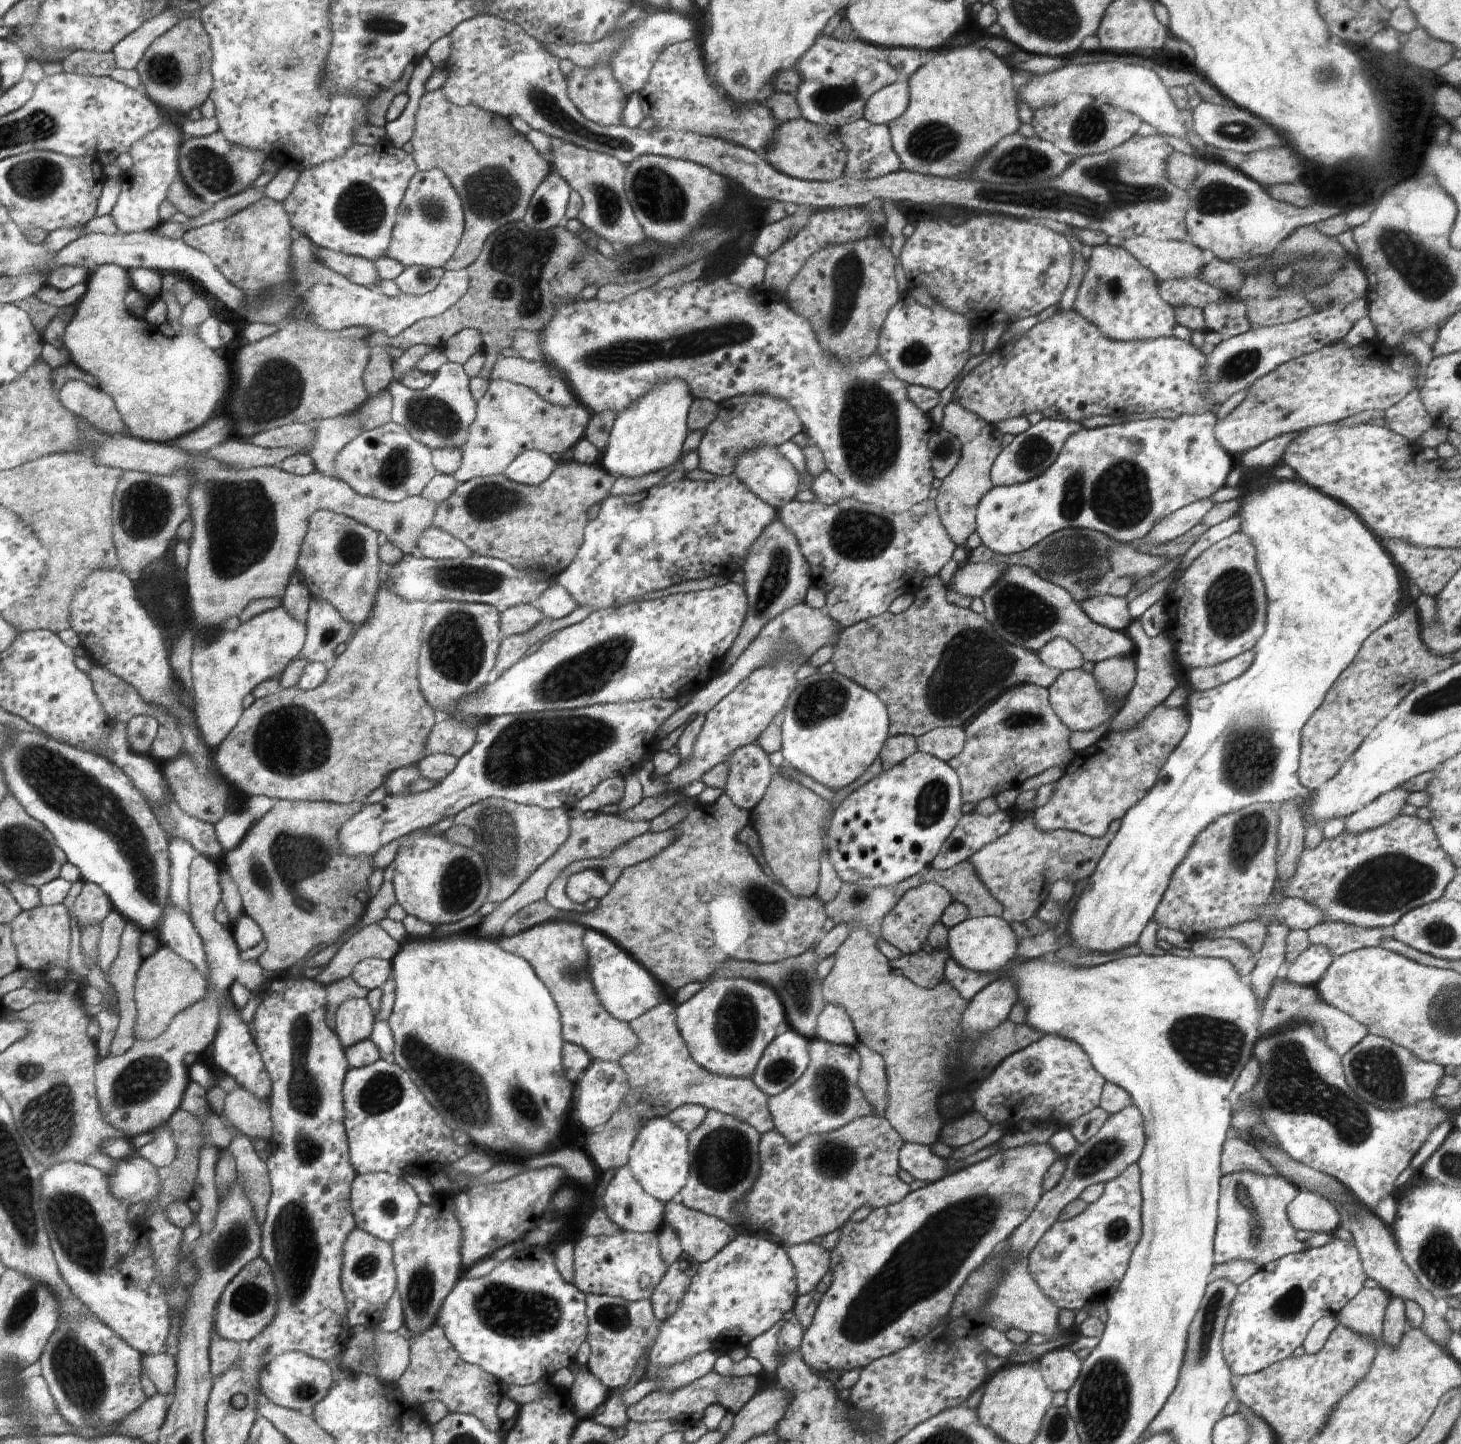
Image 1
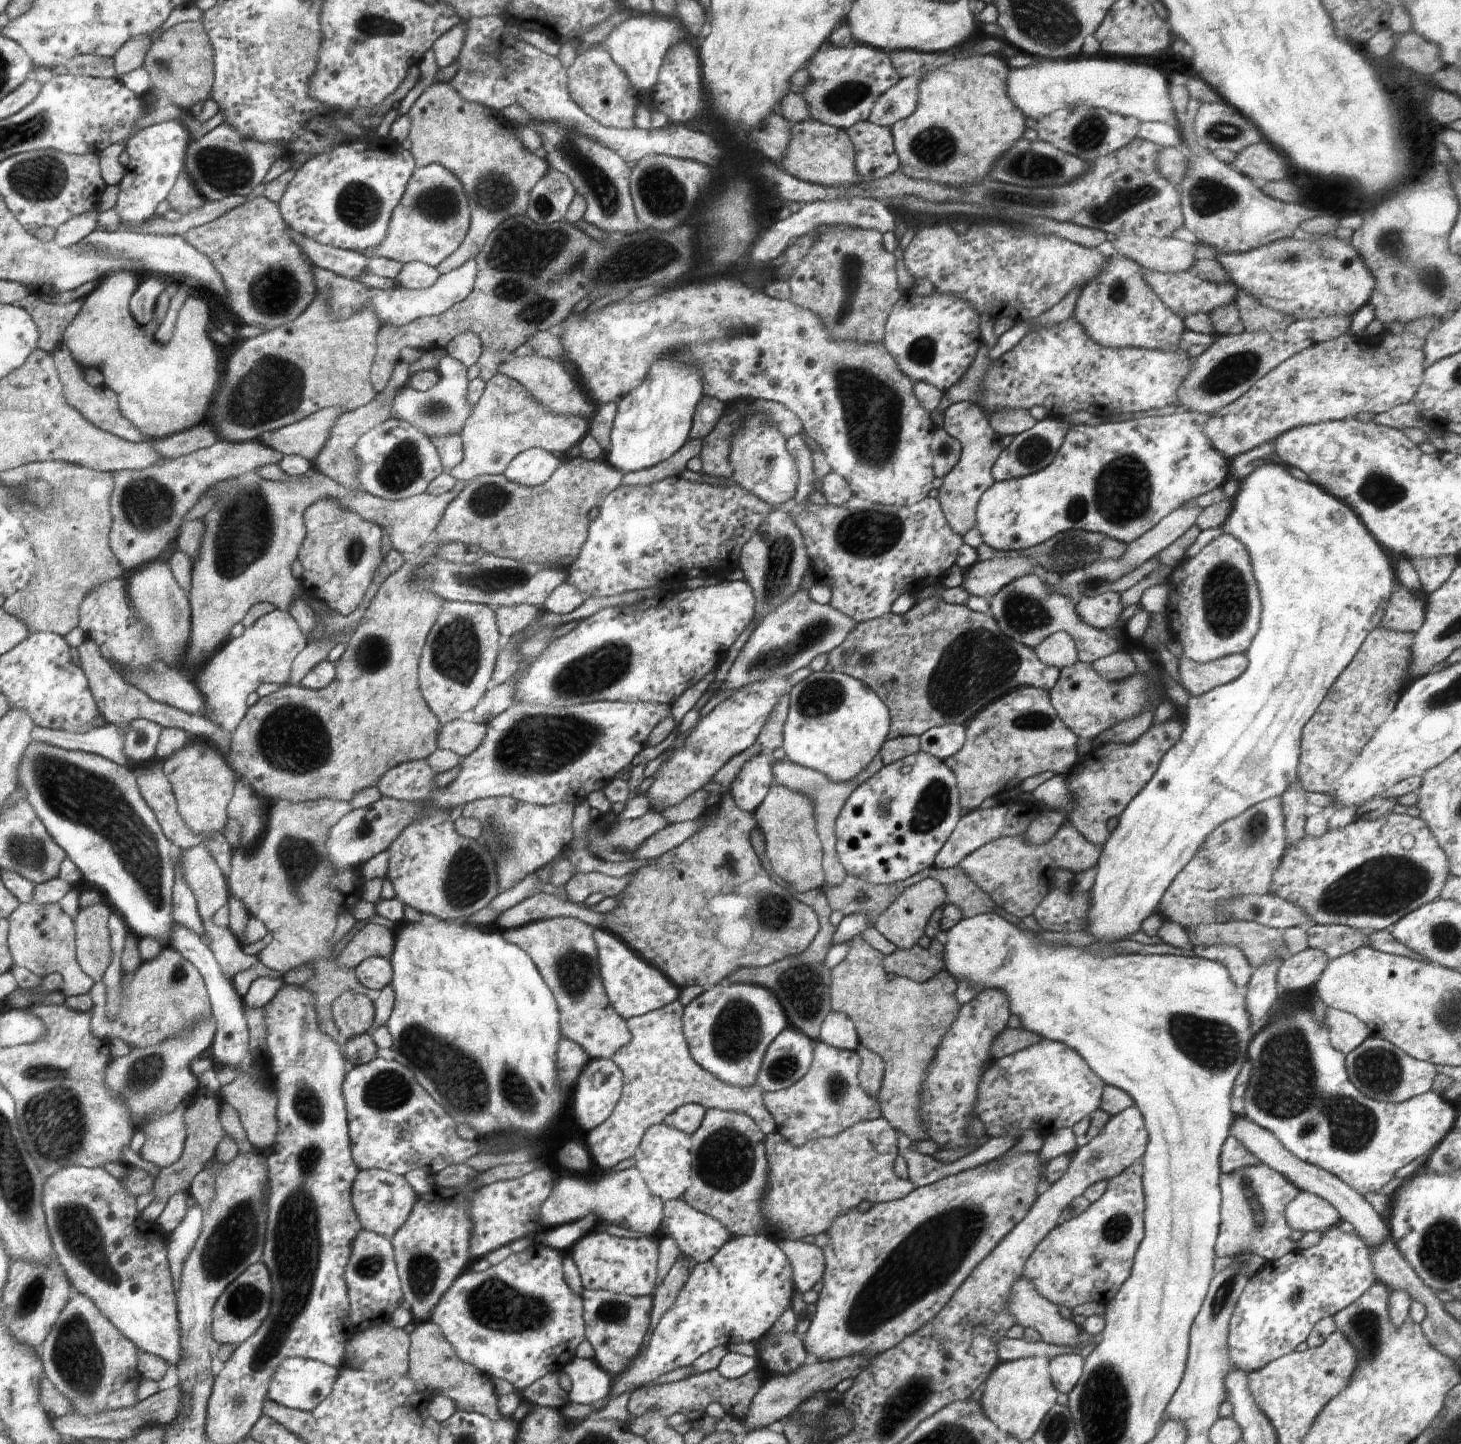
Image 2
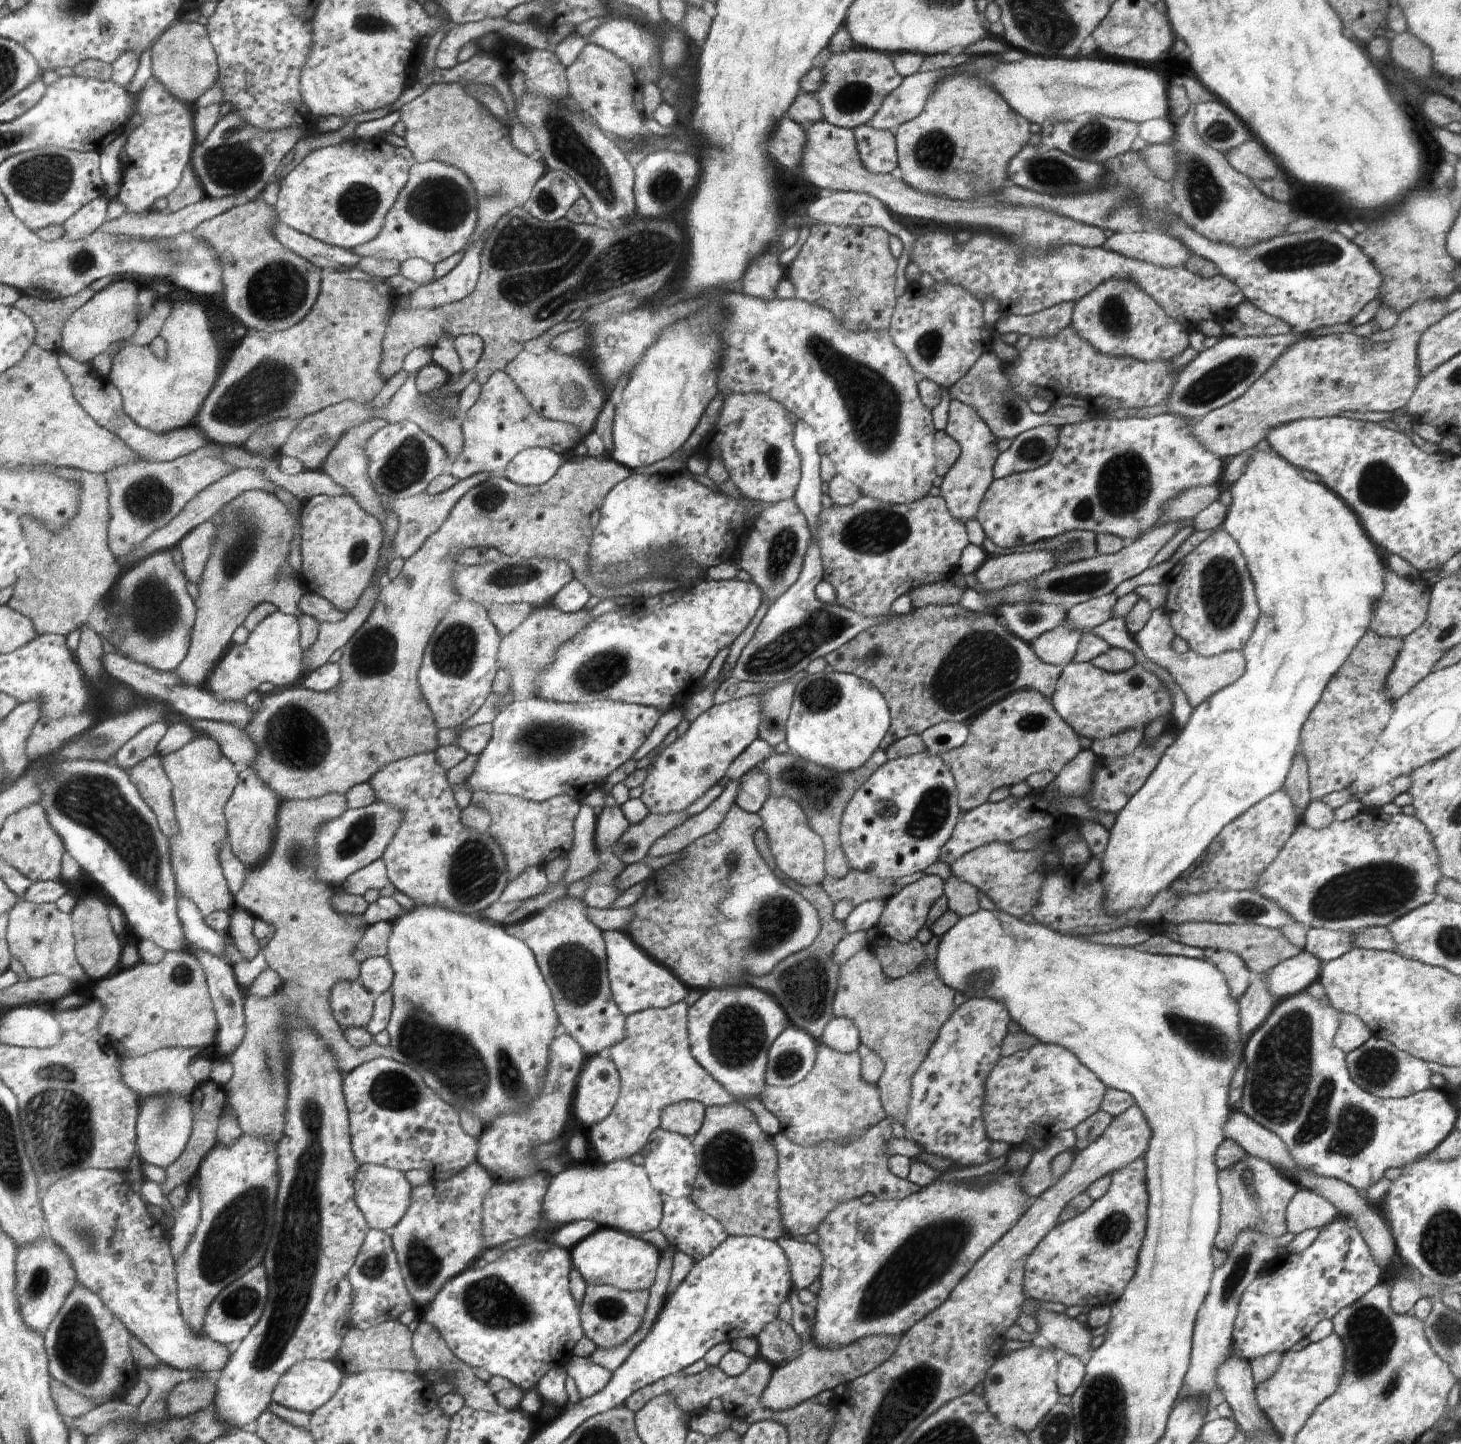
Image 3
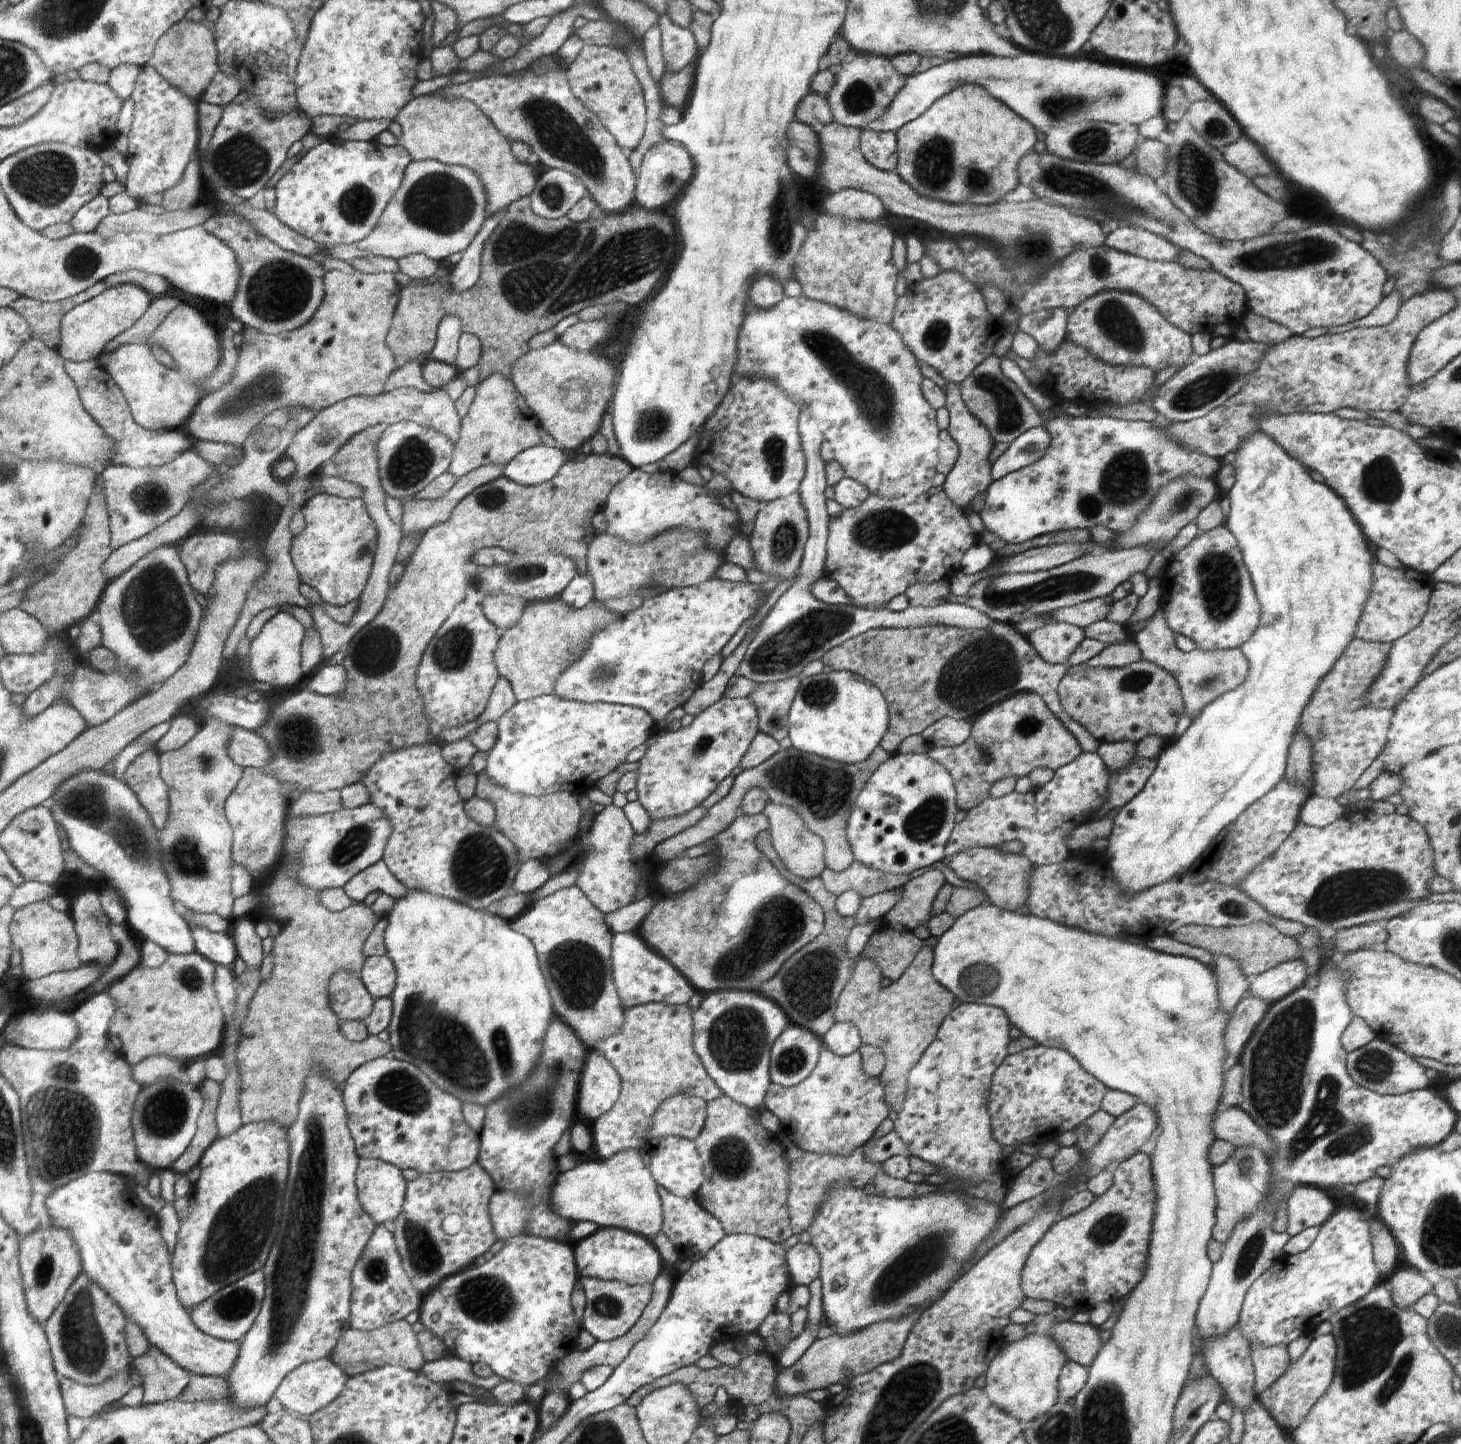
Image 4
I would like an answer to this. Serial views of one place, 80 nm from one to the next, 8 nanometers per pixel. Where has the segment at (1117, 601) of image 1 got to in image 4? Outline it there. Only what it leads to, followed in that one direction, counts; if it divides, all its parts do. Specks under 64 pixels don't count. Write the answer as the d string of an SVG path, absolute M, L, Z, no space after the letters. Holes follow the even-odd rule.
M1100 597L1084 601L1070 608L1052 611L1050 614L1053 616L1054 622L1070 623L1085 629L1087 626L1093 625L1094 622L1103 621L1111 606L1107 597Z

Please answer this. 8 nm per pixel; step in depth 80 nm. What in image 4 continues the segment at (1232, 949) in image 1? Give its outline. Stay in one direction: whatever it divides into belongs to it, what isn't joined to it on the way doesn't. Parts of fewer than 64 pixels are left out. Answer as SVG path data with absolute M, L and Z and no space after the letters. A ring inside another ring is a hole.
M1213 955L1213 964L1217 976L1218 996L1224 1010L1229 1013L1244 998L1251 985L1240 963L1226 955Z

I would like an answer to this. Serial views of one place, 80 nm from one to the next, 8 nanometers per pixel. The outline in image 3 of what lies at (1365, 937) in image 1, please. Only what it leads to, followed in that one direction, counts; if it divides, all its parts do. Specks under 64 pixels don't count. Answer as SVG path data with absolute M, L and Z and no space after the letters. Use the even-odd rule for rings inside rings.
M1310 927L1306 931L1304 950L1315 954L1322 963L1339 958L1354 949L1352 933L1344 930L1324 930L1324 928Z

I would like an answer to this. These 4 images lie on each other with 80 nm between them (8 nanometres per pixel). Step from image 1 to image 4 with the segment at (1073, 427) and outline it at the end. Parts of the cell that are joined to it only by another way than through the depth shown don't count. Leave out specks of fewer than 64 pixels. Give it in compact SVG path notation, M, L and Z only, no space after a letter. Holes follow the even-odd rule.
M1032 427L1017 436L1008 449L992 464L993 480L1008 473L1034 465L1045 456L1051 446L1051 434L1046 427Z

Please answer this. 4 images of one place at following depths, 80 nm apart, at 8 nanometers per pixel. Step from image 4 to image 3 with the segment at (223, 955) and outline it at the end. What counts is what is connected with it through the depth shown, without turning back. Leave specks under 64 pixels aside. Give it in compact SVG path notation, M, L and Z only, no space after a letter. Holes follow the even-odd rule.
M180 890L179 900L181 921L184 923L186 938L190 946L198 947L223 958L226 946L222 933L206 925L203 920L204 917L197 909L197 904L182 894L182 890Z

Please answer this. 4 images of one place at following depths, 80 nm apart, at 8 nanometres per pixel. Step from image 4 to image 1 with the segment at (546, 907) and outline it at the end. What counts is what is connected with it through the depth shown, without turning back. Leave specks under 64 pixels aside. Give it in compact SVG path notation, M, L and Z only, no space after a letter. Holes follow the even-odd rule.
M552 919L551 921L533 926L511 937L501 938L500 946L508 952L526 959L535 970L541 981L545 983L561 1013L561 1026L565 1042L585 1047L593 1061L612 1061L618 1063L622 1057L637 1049L640 1039L634 1034L629 1023L620 1021L605 1009L592 984L588 948L584 944L587 928L574 920Z

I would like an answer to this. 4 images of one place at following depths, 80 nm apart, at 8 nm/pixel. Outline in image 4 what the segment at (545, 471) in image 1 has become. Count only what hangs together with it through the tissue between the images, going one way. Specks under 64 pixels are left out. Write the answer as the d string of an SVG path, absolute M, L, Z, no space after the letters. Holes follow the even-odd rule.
M540 444L519 452L504 466L502 476L522 485L542 485L556 477L566 461L558 448Z

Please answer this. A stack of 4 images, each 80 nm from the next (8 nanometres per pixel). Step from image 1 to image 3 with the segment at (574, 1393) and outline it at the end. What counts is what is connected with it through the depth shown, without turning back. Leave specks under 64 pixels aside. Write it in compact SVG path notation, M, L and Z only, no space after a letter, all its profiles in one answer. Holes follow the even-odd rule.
M574 1356L564 1370L574 1380L580 1400L594 1396L598 1391L605 1389L613 1376L612 1372L596 1364L590 1357Z

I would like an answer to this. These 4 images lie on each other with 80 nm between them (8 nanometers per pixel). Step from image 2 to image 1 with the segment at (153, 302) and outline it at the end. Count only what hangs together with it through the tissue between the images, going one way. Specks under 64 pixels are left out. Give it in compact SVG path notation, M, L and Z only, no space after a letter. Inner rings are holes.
M136 267L128 270L133 284L132 288L140 292L140 296L142 296L142 302L130 310L139 317L146 318L149 306L152 302L156 302L157 298L162 297L166 288L164 276L162 272L146 267Z

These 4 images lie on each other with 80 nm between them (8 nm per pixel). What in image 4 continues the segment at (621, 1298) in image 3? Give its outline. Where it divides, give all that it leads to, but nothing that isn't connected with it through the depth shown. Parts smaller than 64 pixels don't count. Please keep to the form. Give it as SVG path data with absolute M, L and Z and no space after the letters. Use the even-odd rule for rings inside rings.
M583 1277L583 1289L586 1297L585 1312L581 1316L581 1328L589 1332L597 1341L612 1341L624 1336L637 1324L646 1305L653 1296L652 1283L629 1285L620 1281L605 1281Z

